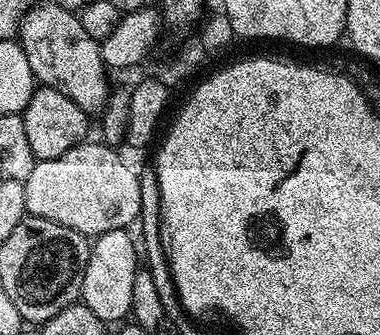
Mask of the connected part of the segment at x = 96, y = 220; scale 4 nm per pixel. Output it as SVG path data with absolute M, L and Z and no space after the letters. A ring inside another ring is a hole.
M104 142L76 144L67 154L50 160L38 160L35 170L25 179L27 190L27 213L39 218L47 218L51 222L59 222L59 226L67 226L71 230L81 232L87 238L96 238L104 232L128 229L129 223L136 221L141 214L141 199L139 198L138 173L129 169L129 164L120 156L120 151L114 150Z

